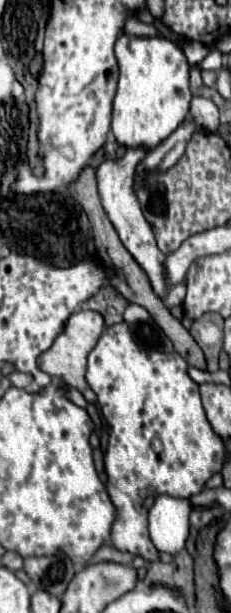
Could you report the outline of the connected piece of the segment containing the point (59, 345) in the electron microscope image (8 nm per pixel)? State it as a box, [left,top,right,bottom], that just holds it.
[40,311,104,403]

